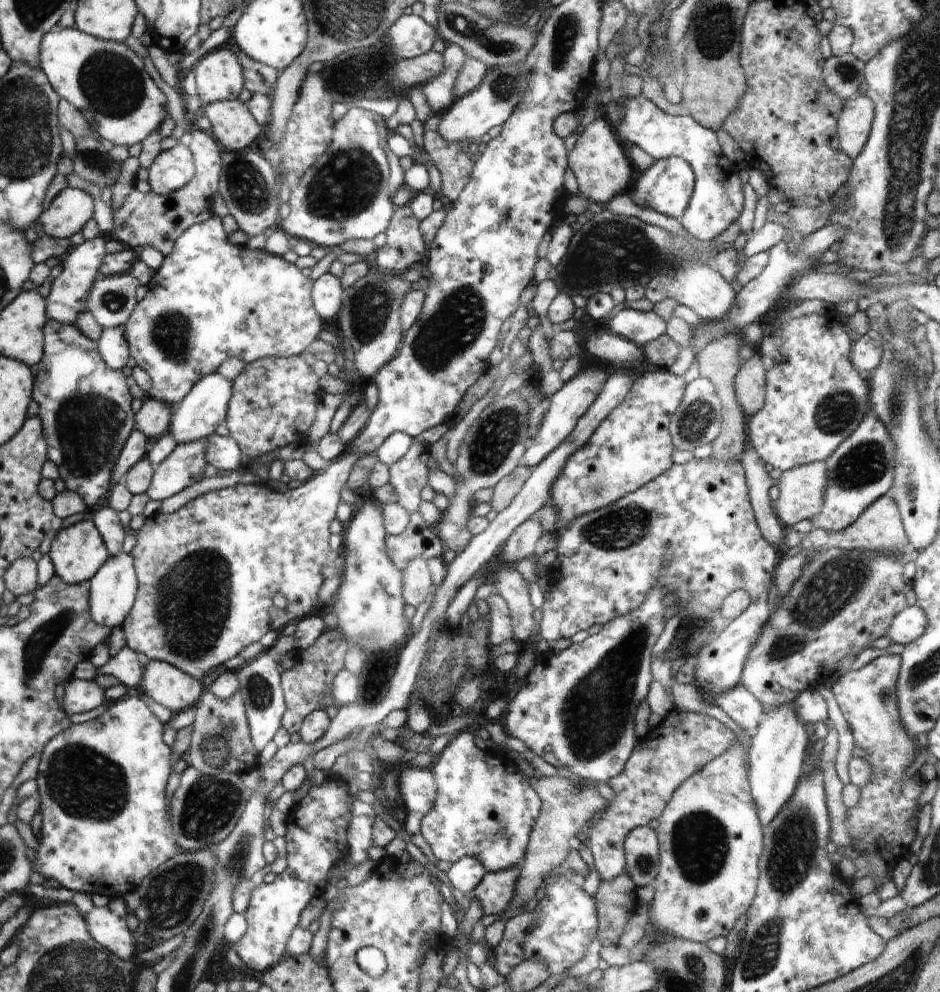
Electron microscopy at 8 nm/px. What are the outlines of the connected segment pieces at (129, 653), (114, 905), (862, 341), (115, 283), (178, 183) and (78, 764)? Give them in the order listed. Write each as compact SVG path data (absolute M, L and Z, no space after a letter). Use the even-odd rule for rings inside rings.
M124 646L116 656L104 665L96 666L96 674L114 676L126 687L134 688L141 683L143 678L143 666L138 662L138 656L131 648Z
M114 900L101 908L94 907L86 914L86 924L89 925L89 933L93 934L93 940L110 952L116 952L116 956L124 961L135 958L135 938L132 938L126 926L129 912L127 904Z
M871 330L852 342L850 362L863 377L868 377L880 364L882 340L880 333Z
M129 273L100 276L97 279L87 307L103 330L125 324L138 304L135 292L140 285Z
M181 142L160 152L148 168L148 182L152 192L172 195L185 187L194 178L193 152Z
M126 696L116 700L104 714L87 722L82 722L82 724L70 724L64 732L60 732L58 736L54 736L50 740L48 746L45 747L45 751L41 752L42 756L36 778L38 785L36 795L40 797L41 806L39 809L42 813L42 825L39 835L37 835L38 846L37 849L34 849L36 858L30 862L34 872L39 873L44 878L54 879L62 888L68 888L68 890L86 892L89 895L102 894L102 896L114 898L114 896L124 896L126 892L134 890L154 868L182 852L182 848L174 838L174 830L172 830L172 824L170 824L170 808L168 808L165 790L168 776L172 774L173 766L170 764L170 760L172 760L173 750L162 742L162 732L164 732L162 728L164 726L152 714L152 710L146 706L144 700L136 698L136 696Z

